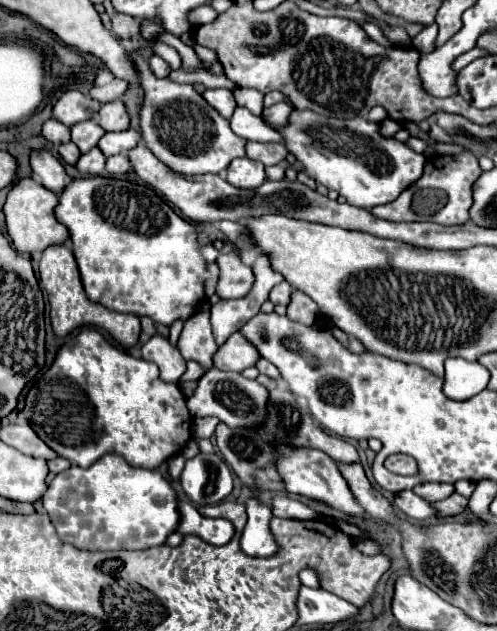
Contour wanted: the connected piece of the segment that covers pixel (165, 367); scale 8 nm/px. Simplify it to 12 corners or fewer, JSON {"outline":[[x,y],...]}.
{"outline":[[158,334],[142,346],[142,358],[160,368],[164,382],[178,384],[186,360]]}

